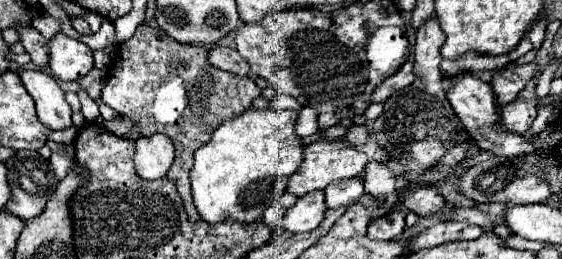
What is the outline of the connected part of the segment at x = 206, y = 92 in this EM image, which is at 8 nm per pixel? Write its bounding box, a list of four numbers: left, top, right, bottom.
[101,24,261,220]

